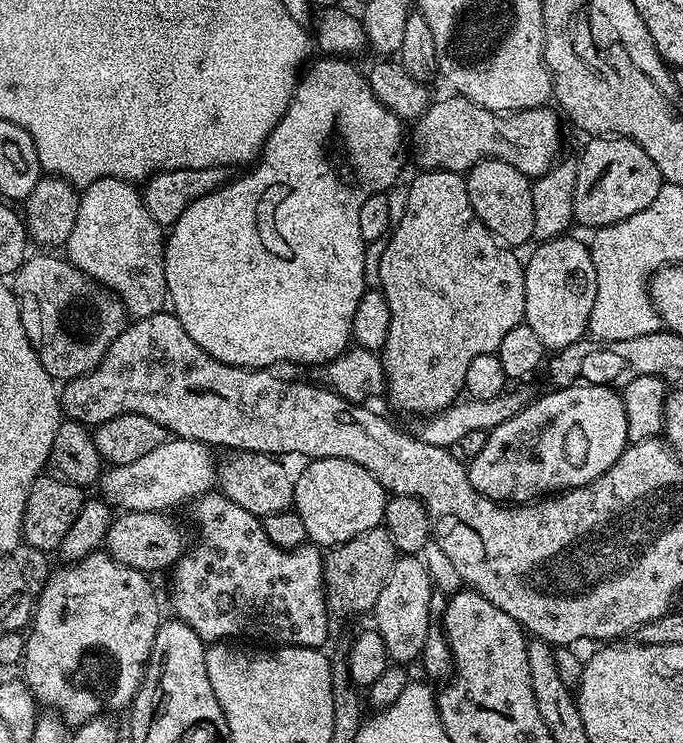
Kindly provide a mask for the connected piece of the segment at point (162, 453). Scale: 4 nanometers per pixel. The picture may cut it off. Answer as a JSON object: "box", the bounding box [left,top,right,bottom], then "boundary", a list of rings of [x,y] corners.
{"box":[98,438,218,512],"boundary":[[[179,438],[165,439],[162,446],[150,450],[142,458],[129,464],[118,464],[109,467],[98,480],[99,495],[109,504],[124,512],[164,512],[182,500],[195,501],[197,498],[211,493],[218,480],[218,464],[212,456],[209,447],[198,440],[182,440]]]}

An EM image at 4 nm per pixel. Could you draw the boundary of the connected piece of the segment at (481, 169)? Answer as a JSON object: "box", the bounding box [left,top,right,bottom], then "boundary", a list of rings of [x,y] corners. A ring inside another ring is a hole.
{"box":[466,158,534,249],"boundary":[[[482,158],[473,164],[466,173],[468,197],[474,214],[492,231],[492,235],[509,249],[519,249],[519,244],[533,239],[534,198],[532,197],[532,180],[514,170],[510,162]]]}

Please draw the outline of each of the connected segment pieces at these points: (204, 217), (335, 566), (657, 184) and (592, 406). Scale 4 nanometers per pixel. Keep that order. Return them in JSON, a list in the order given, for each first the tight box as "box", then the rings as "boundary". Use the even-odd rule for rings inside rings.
[{"box":[164,58,401,370],"boundary":[[[320,58],[312,69],[309,67],[303,73],[302,79],[296,85],[296,93],[288,103],[288,109],[283,118],[274,126],[264,143],[256,169],[245,176],[233,179],[223,184],[218,190],[198,198],[171,225],[164,245],[164,269],[166,270],[166,286],[171,311],[182,322],[186,334],[206,350],[215,360],[223,364],[233,364],[239,368],[255,368],[268,370],[273,367],[275,360],[293,360],[296,364],[312,364],[323,366],[329,360],[336,359],[341,352],[349,347],[352,340],[352,319],[354,310],[358,310],[358,302],[366,287],[364,285],[364,251],[366,241],[358,230],[358,214],[362,210],[362,202],[373,195],[374,190],[385,180],[385,185],[397,183],[396,172],[392,167],[396,164],[396,155],[400,152],[401,121],[396,113],[391,112],[370,90],[365,73],[355,68],[353,61],[348,58]]]},{"box":[324,526,398,617],"boundary":[[[383,526],[366,530],[350,538],[350,542],[327,549],[324,556],[324,586],[327,589],[329,613],[333,617],[352,611],[371,613],[396,559],[398,553],[394,538],[390,538],[387,528]]]},{"box":[574,136,666,230],"boundary":[[[597,136],[587,141],[584,153],[578,156],[574,186],[574,217],[595,230],[616,224],[645,210],[666,183],[650,154],[625,136]]]},{"box":[467,384,628,502],"boundary":[[[572,384],[568,388],[548,390],[541,400],[521,407],[502,426],[493,428],[482,446],[482,454],[471,457],[467,465],[470,482],[484,496],[497,502],[532,502],[545,494],[559,494],[570,488],[582,488],[598,478],[628,447],[626,410],[621,393],[606,384]]]}]

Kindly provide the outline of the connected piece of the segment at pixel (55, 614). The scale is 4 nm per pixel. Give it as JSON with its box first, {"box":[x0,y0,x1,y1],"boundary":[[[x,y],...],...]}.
{"box":[22,551,162,726],"boundary":[[[107,551],[91,552],[67,567],[65,572],[54,573],[40,592],[32,633],[23,641],[22,680],[37,705],[45,704],[48,707],[45,709],[59,714],[65,725],[79,726],[97,719],[103,708],[127,709],[131,705],[144,679],[144,668],[148,665],[162,615],[156,592],[148,581],[151,579],[138,569],[118,562]]]}

